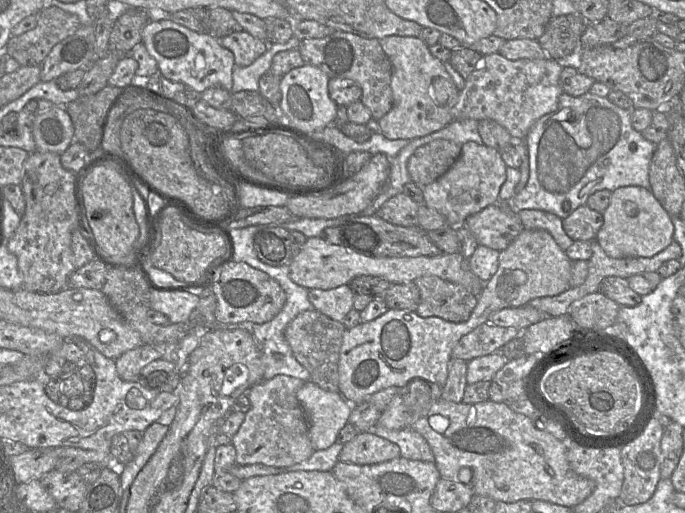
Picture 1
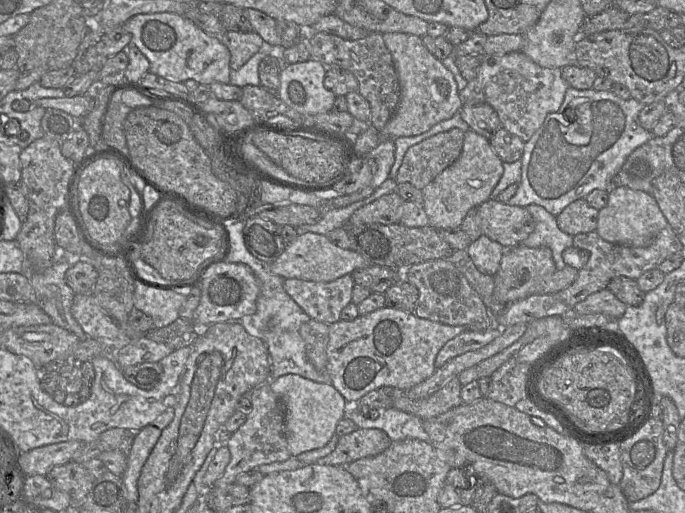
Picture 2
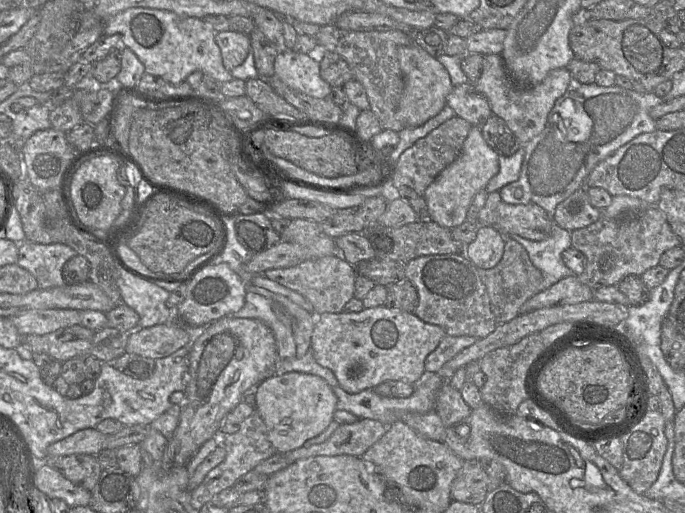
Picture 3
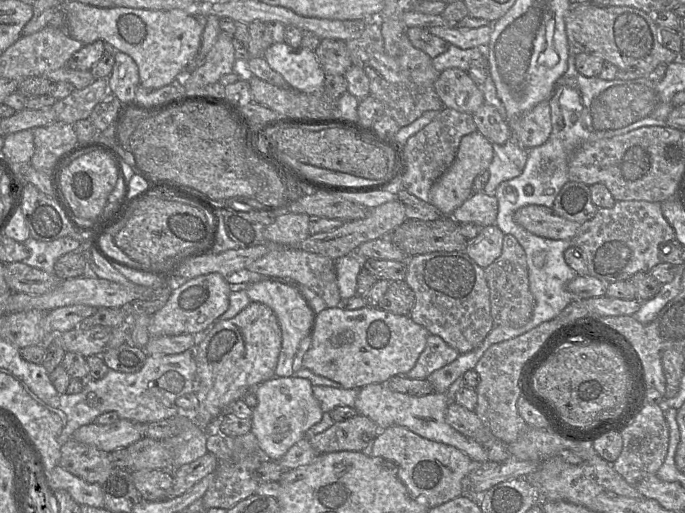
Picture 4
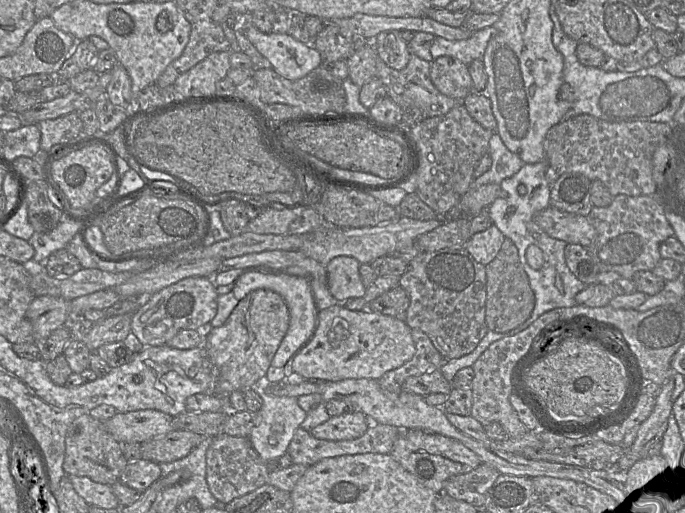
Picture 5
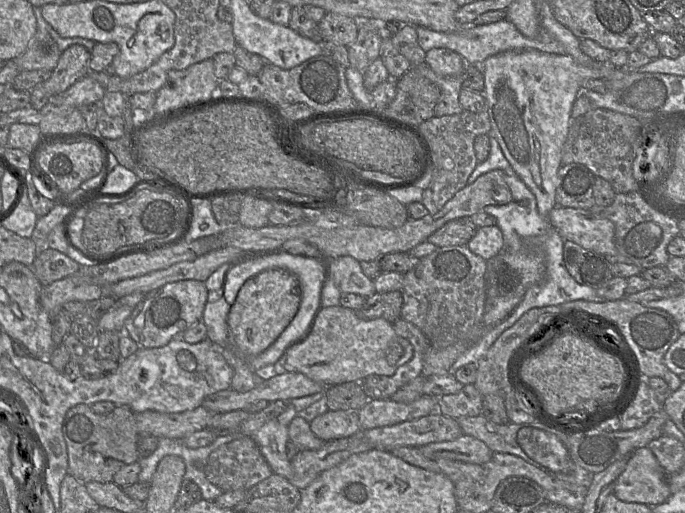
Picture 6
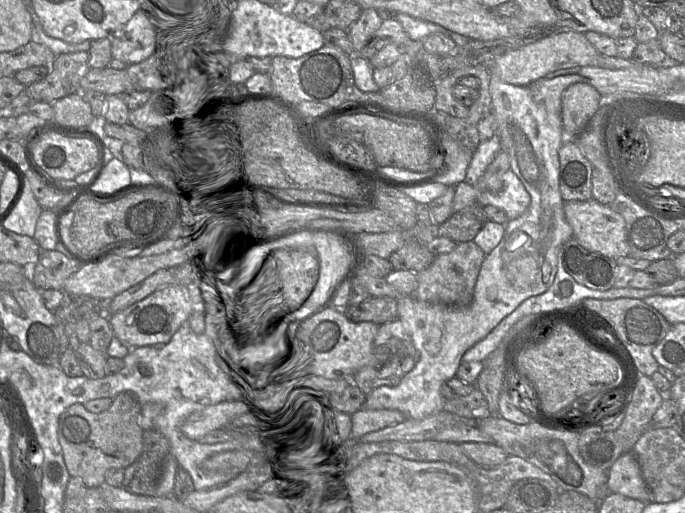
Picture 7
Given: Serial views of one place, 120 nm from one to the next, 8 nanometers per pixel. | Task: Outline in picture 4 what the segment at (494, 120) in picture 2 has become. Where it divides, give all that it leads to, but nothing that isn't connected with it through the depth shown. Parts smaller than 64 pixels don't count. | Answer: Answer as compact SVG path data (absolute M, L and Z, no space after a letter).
M448 68L439 73L434 89L444 107L473 114L485 103L481 86L478 86L468 72L459 68Z

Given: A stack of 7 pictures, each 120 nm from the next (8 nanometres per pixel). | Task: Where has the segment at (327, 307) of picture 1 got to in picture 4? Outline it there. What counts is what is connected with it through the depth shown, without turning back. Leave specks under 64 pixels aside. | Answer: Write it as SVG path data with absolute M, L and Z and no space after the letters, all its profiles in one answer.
M265 242L271 249L269 253L247 266L247 270L261 275L269 276L271 279L290 286L299 287L303 285L317 295L326 303L328 308L338 307L342 301L340 296L334 260L316 253L306 252L286 245L278 245L273 242Z

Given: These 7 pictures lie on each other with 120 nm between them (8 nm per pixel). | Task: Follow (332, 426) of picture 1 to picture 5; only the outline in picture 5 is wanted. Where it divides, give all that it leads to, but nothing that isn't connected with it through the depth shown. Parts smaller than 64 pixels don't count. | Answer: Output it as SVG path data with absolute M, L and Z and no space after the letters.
M263 377L254 387L262 398L262 407L257 412L257 424L248 436L253 448L265 462L274 461L287 452L295 431L307 416L307 412L298 405L296 397L275 396L270 393L269 384L272 383Z

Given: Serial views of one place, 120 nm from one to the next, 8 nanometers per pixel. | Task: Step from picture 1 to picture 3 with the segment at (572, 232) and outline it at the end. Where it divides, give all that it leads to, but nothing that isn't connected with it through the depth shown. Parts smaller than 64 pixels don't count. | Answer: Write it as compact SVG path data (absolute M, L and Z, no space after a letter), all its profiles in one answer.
M582 187L560 202L553 214L553 221L570 232L587 227L601 217L601 210L591 205L587 188Z

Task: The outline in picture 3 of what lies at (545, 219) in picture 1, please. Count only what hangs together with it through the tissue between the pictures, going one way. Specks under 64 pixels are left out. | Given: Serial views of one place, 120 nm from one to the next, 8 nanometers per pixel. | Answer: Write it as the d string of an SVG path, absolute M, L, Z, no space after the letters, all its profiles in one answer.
M554 224L551 235L542 241L528 240L516 234L504 236L514 239L524 247L530 261L546 280L546 289L573 275L562 260L562 253L572 247L570 231Z

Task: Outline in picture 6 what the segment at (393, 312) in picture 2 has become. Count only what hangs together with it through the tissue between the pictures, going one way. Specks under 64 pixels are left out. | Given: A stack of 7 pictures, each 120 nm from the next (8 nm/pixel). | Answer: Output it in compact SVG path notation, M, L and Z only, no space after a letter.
M338 305L318 311L306 339L286 350L282 364L286 372L300 373L325 386L334 386L369 375L392 376L412 357L412 345L395 332L391 322L384 318L363 319L356 311Z

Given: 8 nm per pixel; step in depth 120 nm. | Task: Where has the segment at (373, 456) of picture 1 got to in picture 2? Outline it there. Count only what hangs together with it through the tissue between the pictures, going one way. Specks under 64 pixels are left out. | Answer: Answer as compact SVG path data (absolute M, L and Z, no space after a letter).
M357 428L340 436L336 448L317 460L320 465L346 466L358 459L376 456L392 444L386 432L377 428Z

